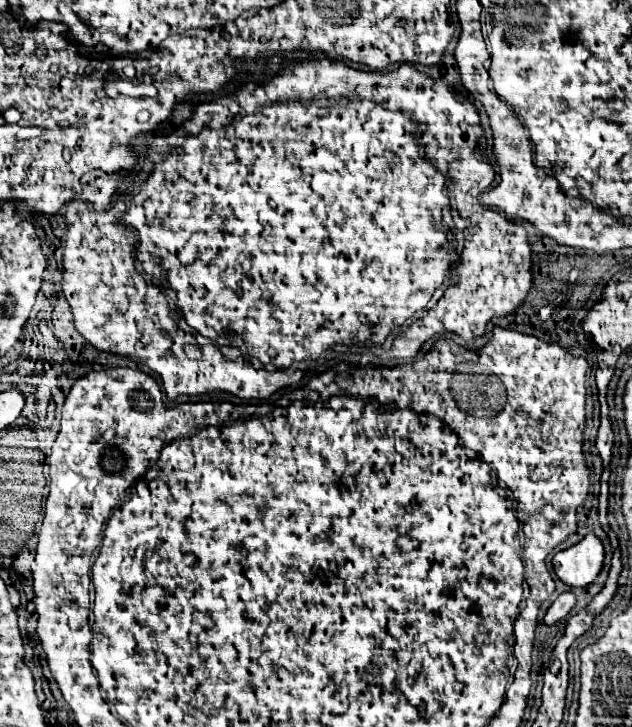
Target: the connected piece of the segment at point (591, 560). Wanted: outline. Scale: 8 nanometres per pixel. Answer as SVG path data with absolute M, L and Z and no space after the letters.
M589 533L573 547L555 553L553 569L565 585L587 587L601 571L603 557L605 553L601 541L593 533Z

